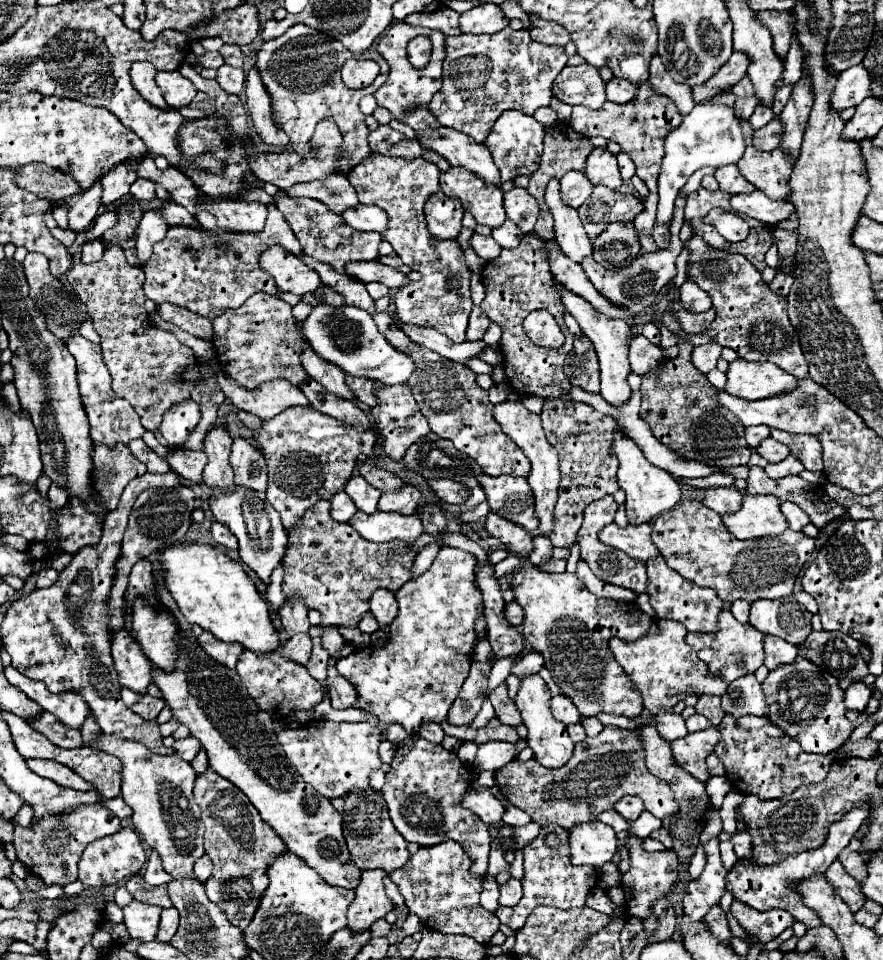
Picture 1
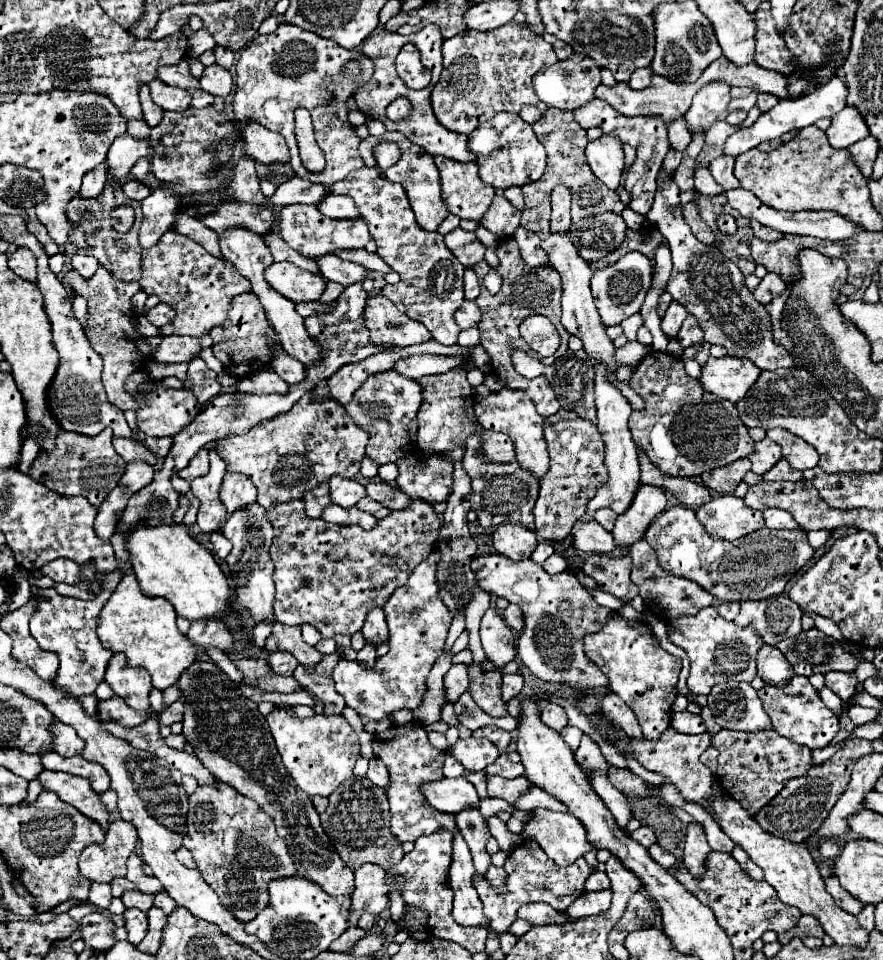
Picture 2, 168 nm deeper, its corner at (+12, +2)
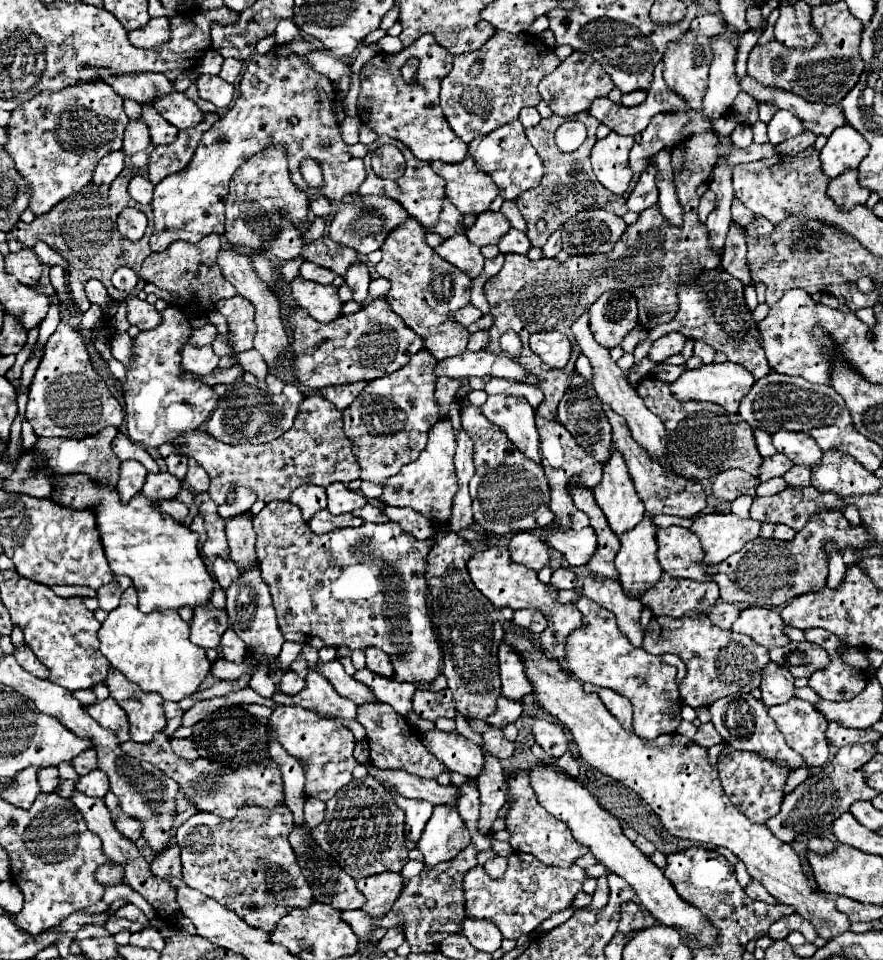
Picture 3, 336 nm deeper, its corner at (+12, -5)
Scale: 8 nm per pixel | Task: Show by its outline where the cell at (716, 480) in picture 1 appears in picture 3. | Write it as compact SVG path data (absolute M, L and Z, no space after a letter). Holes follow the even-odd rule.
M730 469L724 471L716 477L714 485L712 485L712 495L718 501L734 501L740 495L756 495L756 487L758 487L758 479L740 471L740 469Z

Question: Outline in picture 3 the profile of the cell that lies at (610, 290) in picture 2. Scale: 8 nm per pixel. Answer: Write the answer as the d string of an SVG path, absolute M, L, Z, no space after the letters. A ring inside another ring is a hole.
M608 291L588 311L594 339L612 349L638 325L638 307L632 293Z

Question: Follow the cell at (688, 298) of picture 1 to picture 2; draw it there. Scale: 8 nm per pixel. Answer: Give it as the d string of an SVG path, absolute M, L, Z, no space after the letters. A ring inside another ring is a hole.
M672 300L670 306L668 306L668 310L666 310L666 314L664 314L664 318L662 318L662 330L664 330L664 334L668 338L674 338L686 316L688 316L686 306L682 306L680 302Z

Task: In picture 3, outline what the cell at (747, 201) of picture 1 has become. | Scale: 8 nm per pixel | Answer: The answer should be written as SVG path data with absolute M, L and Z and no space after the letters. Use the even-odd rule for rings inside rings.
M732 201L732 221L738 223L740 227L746 227L748 223L754 221L754 213L750 209L746 209L740 201Z

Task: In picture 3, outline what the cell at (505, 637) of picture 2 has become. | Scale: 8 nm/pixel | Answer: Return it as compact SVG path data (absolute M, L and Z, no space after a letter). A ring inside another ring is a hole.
M500 645L500 677L502 677L502 697L522 701L526 695L532 693L532 685L524 675L522 659L506 645Z

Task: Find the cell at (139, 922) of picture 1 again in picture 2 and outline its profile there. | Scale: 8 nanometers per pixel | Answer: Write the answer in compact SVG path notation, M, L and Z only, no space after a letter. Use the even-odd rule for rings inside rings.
M126 908L122 912L122 916L124 916L124 928L128 930L128 942L130 944L140 944L146 930L148 930L146 914L140 912L140 910L134 910L134 908Z

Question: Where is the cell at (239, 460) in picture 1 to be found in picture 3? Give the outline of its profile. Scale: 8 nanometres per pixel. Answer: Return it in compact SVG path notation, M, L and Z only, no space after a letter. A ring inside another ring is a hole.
M236 515L226 519L226 535L230 543L230 559L236 563L240 571L254 569L258 565L254 543L256 533L252 529L252 521L244 515Z

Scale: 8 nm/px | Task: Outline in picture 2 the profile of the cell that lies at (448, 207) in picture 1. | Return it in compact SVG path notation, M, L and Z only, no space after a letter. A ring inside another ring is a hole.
M388 132L388 134L384 134L382 138L368 136L366 140L360 142L360 148L358 148L358 150L360 150L360 156L362 156L362 160L364 160L366 166L372 164L374 156L370 156L370 152L374 152L374 148L376 148L382 140L394 140L394 142L400 146L400 152L402 152L400 160L398 160L392 168L384 170L384 176L388 176L390 182L398 182L398 184L404 186L404 190L406 190L406 194L408 194L408 200L410 200L410 206L412 206L412 210L414 210L414 214L416 214L418 226L422 226L424 230L438 230L438 226L442 224L442 220L448 216L448 208L446 208L446 204L444 204L444 200L442 200L440 176L438 176L438 170L436 170L436 166L434 166L434 158L432 158L430 154L424 154L424 150L420 150L420 146L408 142L408 138L404 138L402 134L392 134L392 132Z

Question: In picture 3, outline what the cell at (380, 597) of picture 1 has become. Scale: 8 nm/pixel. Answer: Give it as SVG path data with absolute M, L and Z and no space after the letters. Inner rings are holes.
M372 647L366 649L366 669L370 669L372 673L376 673L380 677L386 677L386 679L394 677L390 657L380 649L372 649Z

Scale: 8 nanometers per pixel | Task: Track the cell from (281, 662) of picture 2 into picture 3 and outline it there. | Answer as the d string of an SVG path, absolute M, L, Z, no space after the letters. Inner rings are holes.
M286 671L280 679L280 691L286 695L296 695L306 687L306 681L298 677L294 671Z

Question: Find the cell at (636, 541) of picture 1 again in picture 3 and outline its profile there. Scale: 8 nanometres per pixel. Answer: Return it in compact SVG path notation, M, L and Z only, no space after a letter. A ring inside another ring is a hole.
M584 527L582 531L554 529L544 535L544 541L552 549L560 551L572 567L586 565L588 557L596 551L596 535L592 533L592 527Z

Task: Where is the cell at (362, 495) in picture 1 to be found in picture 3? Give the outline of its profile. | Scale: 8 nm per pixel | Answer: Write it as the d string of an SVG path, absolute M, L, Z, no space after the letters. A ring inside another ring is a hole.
M332 483L326 489L326 495L328 495L328 511L334 513L334 515L350 513L356 507L366 505L366 499L360 493L348 491L342 483Z

